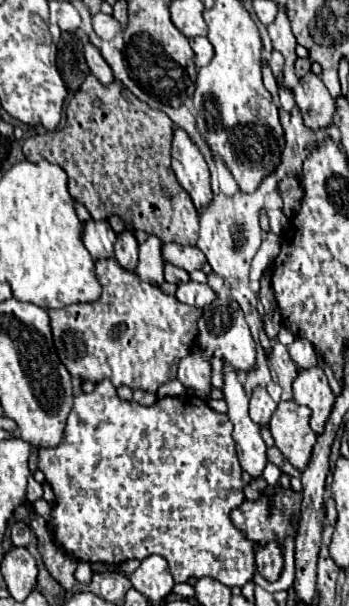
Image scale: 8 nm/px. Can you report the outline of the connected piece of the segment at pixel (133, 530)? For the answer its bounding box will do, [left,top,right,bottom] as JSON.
[37,379,253,587]

